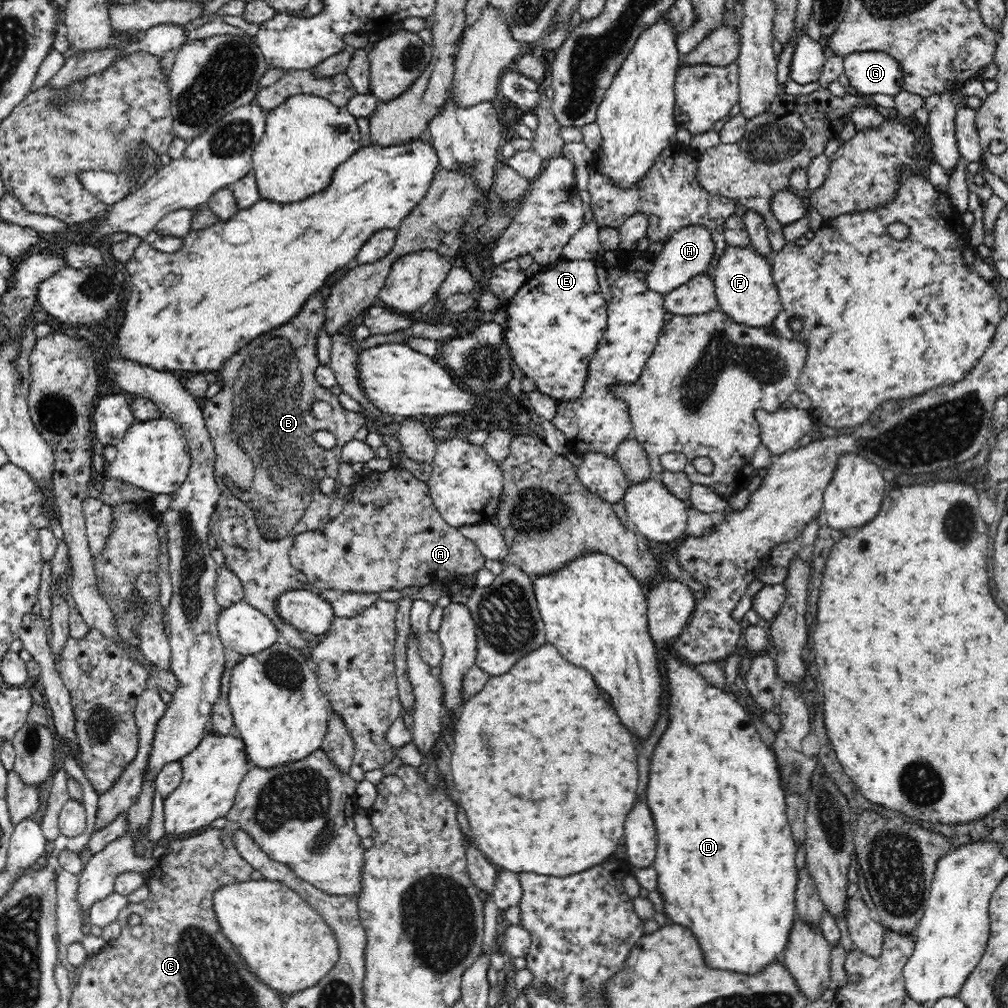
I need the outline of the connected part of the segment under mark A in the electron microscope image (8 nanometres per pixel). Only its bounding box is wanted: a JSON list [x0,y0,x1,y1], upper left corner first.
[290,466,485,592]

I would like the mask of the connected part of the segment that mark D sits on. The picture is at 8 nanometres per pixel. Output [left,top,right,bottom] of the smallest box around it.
[646,652,797,974]

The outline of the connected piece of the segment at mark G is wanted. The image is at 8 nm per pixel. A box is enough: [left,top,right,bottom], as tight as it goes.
[843,52,903,96]

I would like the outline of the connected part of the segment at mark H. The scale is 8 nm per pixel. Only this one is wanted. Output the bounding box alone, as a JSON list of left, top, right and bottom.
[648,225,716,295]

